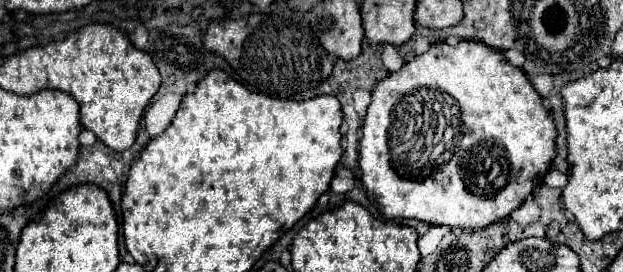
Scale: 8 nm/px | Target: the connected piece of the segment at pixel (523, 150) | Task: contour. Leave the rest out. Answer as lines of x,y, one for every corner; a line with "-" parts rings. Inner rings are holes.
461,40
457,46
449,46
445,42
433,44
425,54
415,56
413,60
405,62
399,72
389,74
385,80
381,80
375,90
371,92
371,104
367,110
367,118
363,122
363,138
359,144
359,168
363,172
361,182
365,186
367,196
371,196
381,208
387,218
417,218
421,222
427,222
431,226
449,226
449,228
463,228
463,230
481,230
487,228
503,218
509,218
509,214
519,208
525,198
533,192
537,182
549,172
557,150
557,128
549,114
549,110
543,106
543,98
533,88
529,78
523,74
521,68
515,68
507,62
503,52
489,48
487,44
477,44
469,40
-
453,126
453,142
449,140
449,146
445,142
445,130

